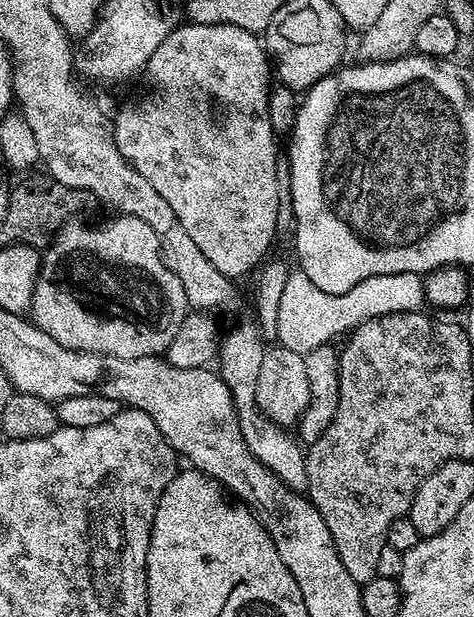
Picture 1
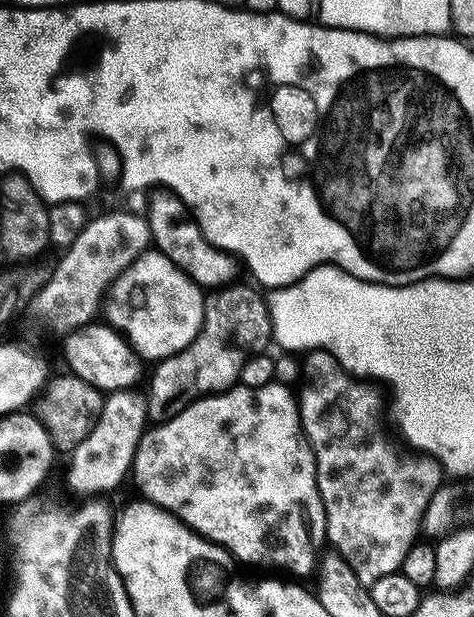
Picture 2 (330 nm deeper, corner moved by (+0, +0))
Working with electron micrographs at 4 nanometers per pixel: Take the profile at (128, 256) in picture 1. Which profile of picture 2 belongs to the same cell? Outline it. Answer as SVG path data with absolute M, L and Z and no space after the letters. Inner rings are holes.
M143 252L112 284L106 298L107 323L128 339L128 344L145 362L159 362L176 356L200 332L206 292L166 254Z

